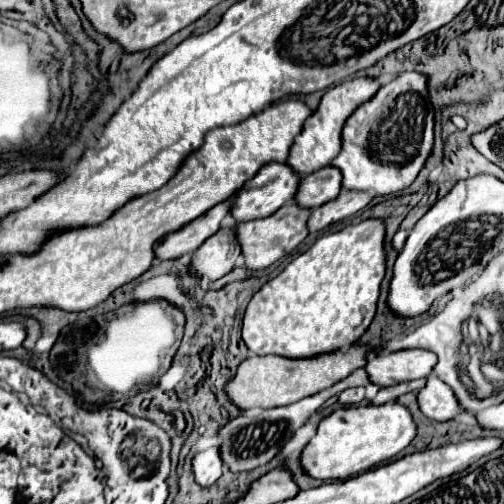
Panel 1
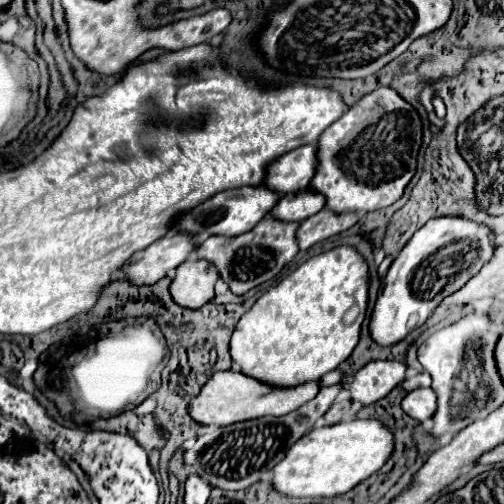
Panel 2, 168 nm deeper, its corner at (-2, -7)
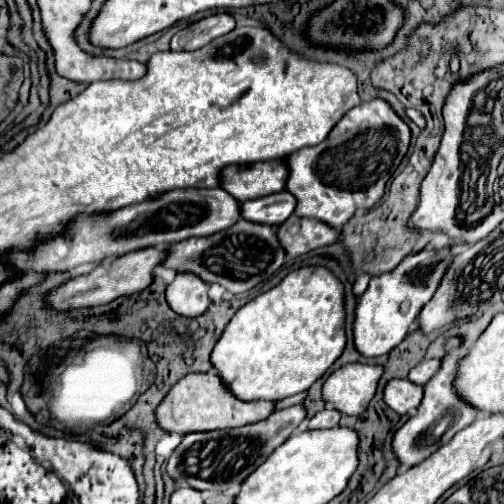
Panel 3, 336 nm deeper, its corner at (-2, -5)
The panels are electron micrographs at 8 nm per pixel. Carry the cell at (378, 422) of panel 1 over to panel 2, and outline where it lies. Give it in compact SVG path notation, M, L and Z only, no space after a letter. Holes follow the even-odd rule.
M354 419L306 433L274 467L274 489L288 497L334 497L376 473L394 451L394 435L378 419Z

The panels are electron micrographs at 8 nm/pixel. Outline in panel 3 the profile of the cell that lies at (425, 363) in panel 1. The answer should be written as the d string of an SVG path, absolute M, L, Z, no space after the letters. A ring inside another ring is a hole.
M350 363L328 375L322 385L322 399L344 415L362 415L376 393L382 367Z

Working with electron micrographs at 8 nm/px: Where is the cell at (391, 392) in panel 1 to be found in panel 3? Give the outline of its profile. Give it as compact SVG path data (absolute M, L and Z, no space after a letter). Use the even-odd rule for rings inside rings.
M426 359L426 361L422 361L420 365L416 365L416 367L410 371L408 379L414 381L414 383L418 383L418 385L424 385L424 383L428 383L430 377L440 369L440 363L442 363L442 359Z

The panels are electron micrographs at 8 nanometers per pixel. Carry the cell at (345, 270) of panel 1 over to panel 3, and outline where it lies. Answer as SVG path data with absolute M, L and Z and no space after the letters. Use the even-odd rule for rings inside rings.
M304 267L288 273L276 287L260 293L242 309L236 311L226 325L222 337L212 349L210 361L222 377L224 385L240 401L280 401L290 395L306 391L316 379L320 379L328 367L342 355L346 345L344 333L344 287L342 283L322 267Z

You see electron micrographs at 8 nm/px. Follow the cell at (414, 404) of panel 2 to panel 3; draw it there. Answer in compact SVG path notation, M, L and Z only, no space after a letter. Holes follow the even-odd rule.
M390 379L384 387L384 403L396 413L412 415L422 399L422 387L410 379Z

